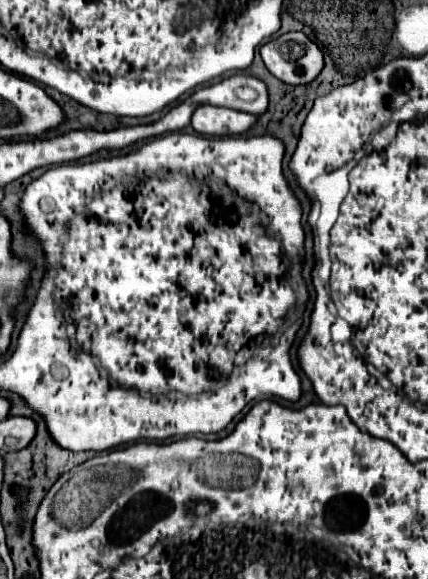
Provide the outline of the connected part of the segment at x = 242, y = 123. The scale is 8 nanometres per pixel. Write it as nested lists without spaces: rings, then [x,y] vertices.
[[[197,106],[191,118],[191,126],[205,136],[231,136],[245,132],[255,122],[253,114],[219,108],[219,106]]]

